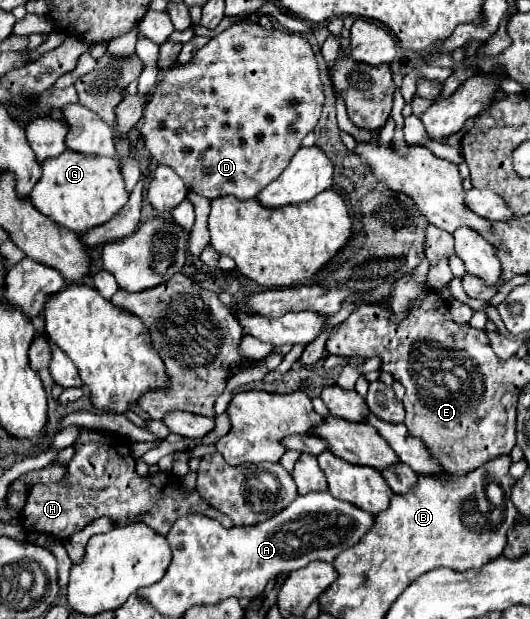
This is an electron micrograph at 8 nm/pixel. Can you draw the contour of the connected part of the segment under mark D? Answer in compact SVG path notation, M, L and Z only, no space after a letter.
M239 22L239 24L233 24L231 28L223 30L215 38L211 38L203 48L199 48L195 52L195 58L189 64L175 64L169 70L165 70L161 82L153 90L151 102L145 106L143 118L139 122L139 130L141 130L143 146L149 150L151 158L157 164L171 166L183 178L183 182L187 184L189 190L193 190L197 186L197 194L205 196L205 198L219 198L219 196L231 194L231 196L237 196L239 200L249 200L249 198L255 198L269 182L273 182L283 172L287 162L295 156L295 152L301 148L301 140L315 128L315 124L319 120L323 100L325 100L325 96L323 96L321 80L319 80L317 62L315 62L311 44L301 34L293 34L293 32L279 30L279 28L265 30L253 22Z

